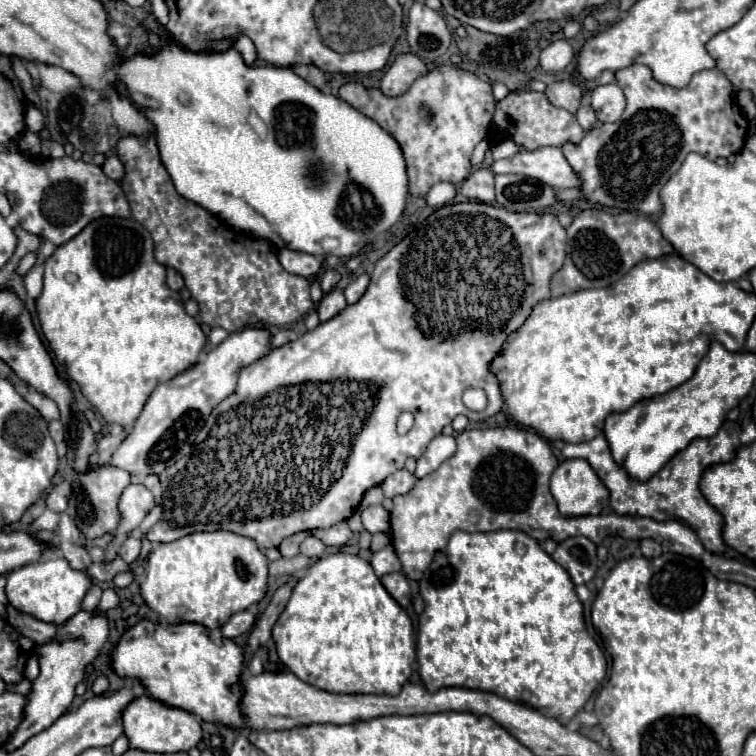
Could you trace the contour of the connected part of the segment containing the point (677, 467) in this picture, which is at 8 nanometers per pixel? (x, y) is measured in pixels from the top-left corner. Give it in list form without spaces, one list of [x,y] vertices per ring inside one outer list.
[[[733,422],[731,432],[727,428],[721,428],[717,432],[717,440],[715,438],[695,438],[685,450],[677,452],[667,466],[655,474],[651,480],[647,482],[635,482],[627,476],[627,472],[623,468],[619,468],[613,460],[611,460],[611,452],[607,448],[607,440],[603,434],[595,436],[589,442],[579,442],[579,444],[565,444],[561,448],[565,458],[583,458],[589,462],[589,466],[595,470],[595,474],[601,478],[601,482],[607,486],[609,490],[609,500],[611,506],[617,514],[623,516],[645,516],[645,518],[653,518],[659,522],[665,520],[681,520],[685,526],[697,530],[699,540],[703,542],[703,546],[709,552],[715,554],[723,554],[725,550],[725,542],[721,538],[721,528],[723,528],[723,518],[719,516],[719,512],[705,500],[705,496],[699,492],[699,476],[703,474],[703,470],[715,462],[727,462],[733,460],[735,450],[741,446],[739,442],[739,424]]]

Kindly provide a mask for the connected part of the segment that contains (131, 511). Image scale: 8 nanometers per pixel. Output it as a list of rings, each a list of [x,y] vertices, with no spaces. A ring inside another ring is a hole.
[[[131,484],[123,490],[123,496],[119,498],[119,510],[121,510],[123,520],[117,532],[113,534],[113,540],[105,548],[105,556],[103,556],[105,564],[117,558],[117,550],[121,548],[121,544],[143,522],[143,518],[153,510],[153,506],[155,506],[153,494],[143,484]]]

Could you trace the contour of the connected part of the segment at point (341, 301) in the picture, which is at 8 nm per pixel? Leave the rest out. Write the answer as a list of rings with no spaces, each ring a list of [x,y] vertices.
[[[339,288],[331,290],[329,294],[323,296],[323,300],[321,300],[319,308],[317,308],[317,310],[319,310],[319,320],[321,320],[321,322],[331,320],[331,318],[337,316],[345,306],[347,306],[347,302],[345,302],[345,296],[343,296],[343,290],[339,290]]]

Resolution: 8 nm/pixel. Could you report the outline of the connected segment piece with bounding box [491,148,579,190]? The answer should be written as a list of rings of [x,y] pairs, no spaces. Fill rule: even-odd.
[[[561,148],[521,150],[511,158],[495,160],[491,170],[495,174],[519,174],[535,178],[555,190],[575,188],[579,184],[579,178],[575,172],[571,172],[571,166],[567,164]]]

